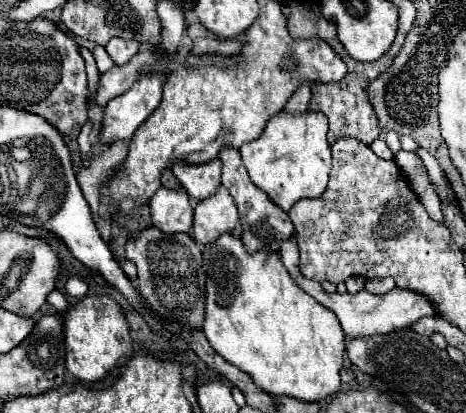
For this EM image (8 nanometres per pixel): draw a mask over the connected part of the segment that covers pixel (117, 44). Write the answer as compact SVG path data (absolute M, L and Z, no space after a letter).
M113 37L107 45L105 45L107 53L111 55L111 59L115 61L115 65L125 65L137 51L139 51L139 43L137 41L125 41L119 37Z

